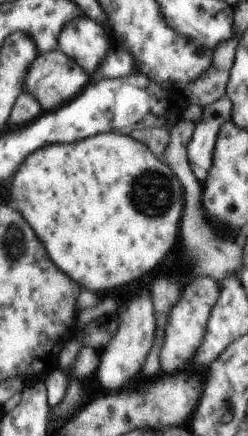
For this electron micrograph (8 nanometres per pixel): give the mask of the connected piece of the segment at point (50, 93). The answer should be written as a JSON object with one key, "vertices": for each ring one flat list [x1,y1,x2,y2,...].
{"vertices":[[56,50,46,56,38,56,32,62,22,90,40,100,42,108,48,112,72,100,74,94,82,92,88,80,89,76,86,76,84,70,80,70,78,64]]}

